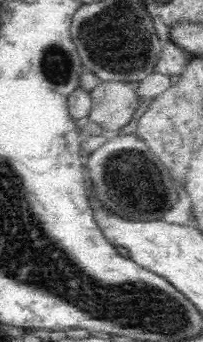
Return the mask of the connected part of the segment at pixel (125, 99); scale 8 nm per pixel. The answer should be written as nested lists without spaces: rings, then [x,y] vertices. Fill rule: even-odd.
[[[102,81],[89,91],[91,111],[88,122],[100,125],[105,134],[117,133],[126,127],[143,99],[138,94],[140,81]]]

